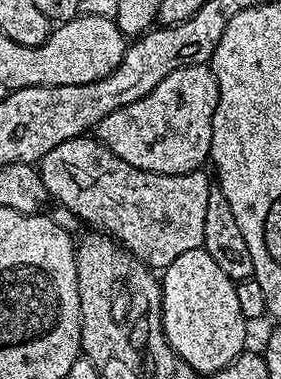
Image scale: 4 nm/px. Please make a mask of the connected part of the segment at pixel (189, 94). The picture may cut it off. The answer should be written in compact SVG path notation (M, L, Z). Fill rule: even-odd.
M210 65L177 68L177 72L169 72L169 76L165 76L165 80L161 80L161 84L157 84L149 96L141 96L141 100L125 108L117 108L117 112L109 112L109 116L105 116L105 120L98 124L98 141L109 148L109 152L121 156L125 164L133 164L133 168L141 168L145 172L188 174L203 170L211 156L213 112L218 99L217 76L211 71Z

